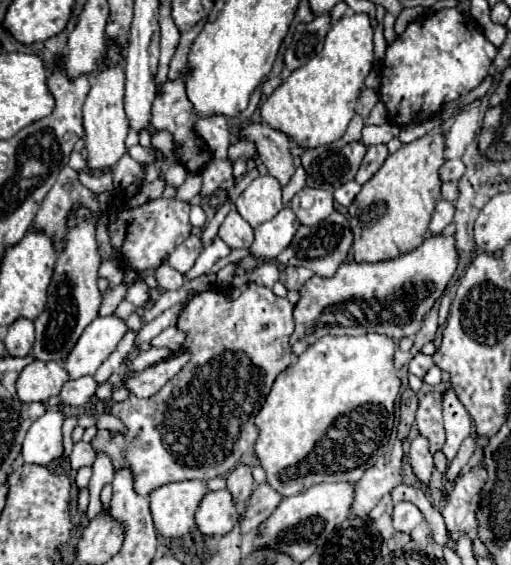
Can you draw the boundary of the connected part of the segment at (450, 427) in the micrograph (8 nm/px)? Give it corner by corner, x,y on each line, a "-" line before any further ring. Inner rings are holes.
448,389
444,393
444,429
446,429
446,443
442,447
448,461
452,461
462,445
462,441
472,433
472,419
468,411
460,405
456,393

